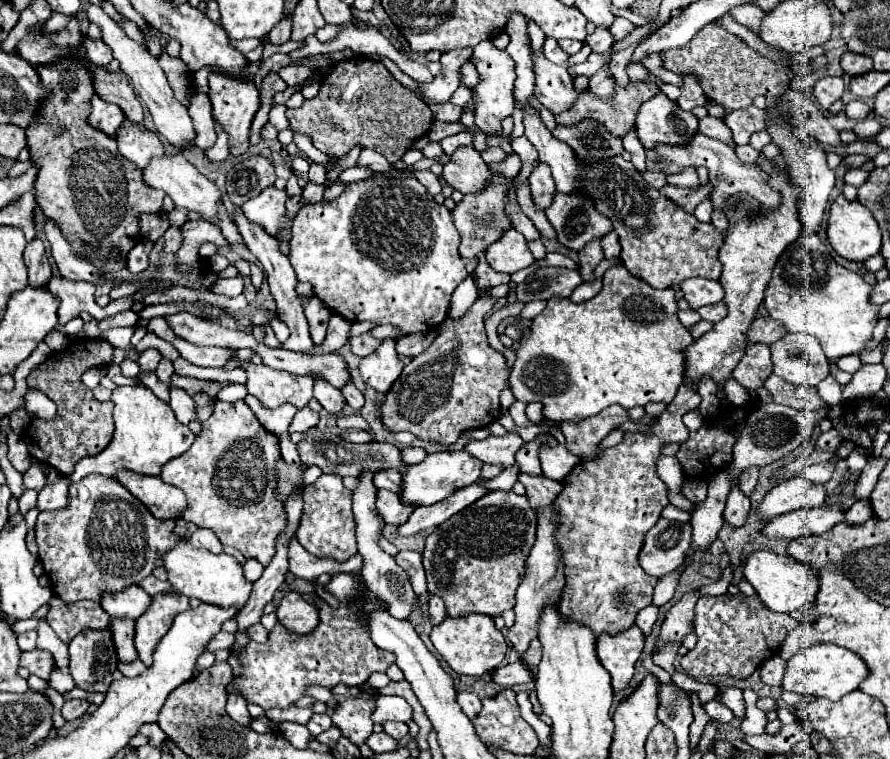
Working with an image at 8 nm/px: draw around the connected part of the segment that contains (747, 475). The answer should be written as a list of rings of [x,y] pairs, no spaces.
[[[750,467],[740,475],[740,491],[744,491],[744,495],[752,495],[754,487],[756,487],[756,479],[758,479],[758,467]]]

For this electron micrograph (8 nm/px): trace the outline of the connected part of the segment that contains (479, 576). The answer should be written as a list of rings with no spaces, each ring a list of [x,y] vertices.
[[[484,495],[464,511],[456,513],[452,519],[444,521],[426,537],[426,547],[422,553],[428,591],[438,595],[446,603],[450,617],[464,617],[470,613],[482,613],[488,617],[500,617],[506,609],[516,603],[516,587],[524,579],[524,563],[536,541],[536,513],[530,509],[528,499],[504,499],[504,495]]]

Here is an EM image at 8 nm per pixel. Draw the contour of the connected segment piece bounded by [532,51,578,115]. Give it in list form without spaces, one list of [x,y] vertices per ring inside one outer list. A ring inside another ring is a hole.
[[[532,51],[532,63],[536,71],[536,99],[554,115],[566,111],[578,97],[572,89],[572,79],[566,67],[550,63],[542,53]]]

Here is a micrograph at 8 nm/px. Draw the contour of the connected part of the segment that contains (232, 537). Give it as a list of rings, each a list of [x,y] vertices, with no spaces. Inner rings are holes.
[[[218,401],[214,413],[202,423],[202,435],[196,437],[192,447],[178,459],[168,461],[162,467],[162,481],[176,485],[184,491],[188,499],[188,509],[184,513],[186,521],[198,527],[210,529],[218,535],[222,545],[238,549],[246,559],[258,559],[264,567],[272,561],[276,553],[276,539],[284,531],[284,505],[274,499],[276,491],[276,471],[274,465],[280,459],[280,447],[276,435],[266,431],[252,409],[244,401],[224,403]]]

